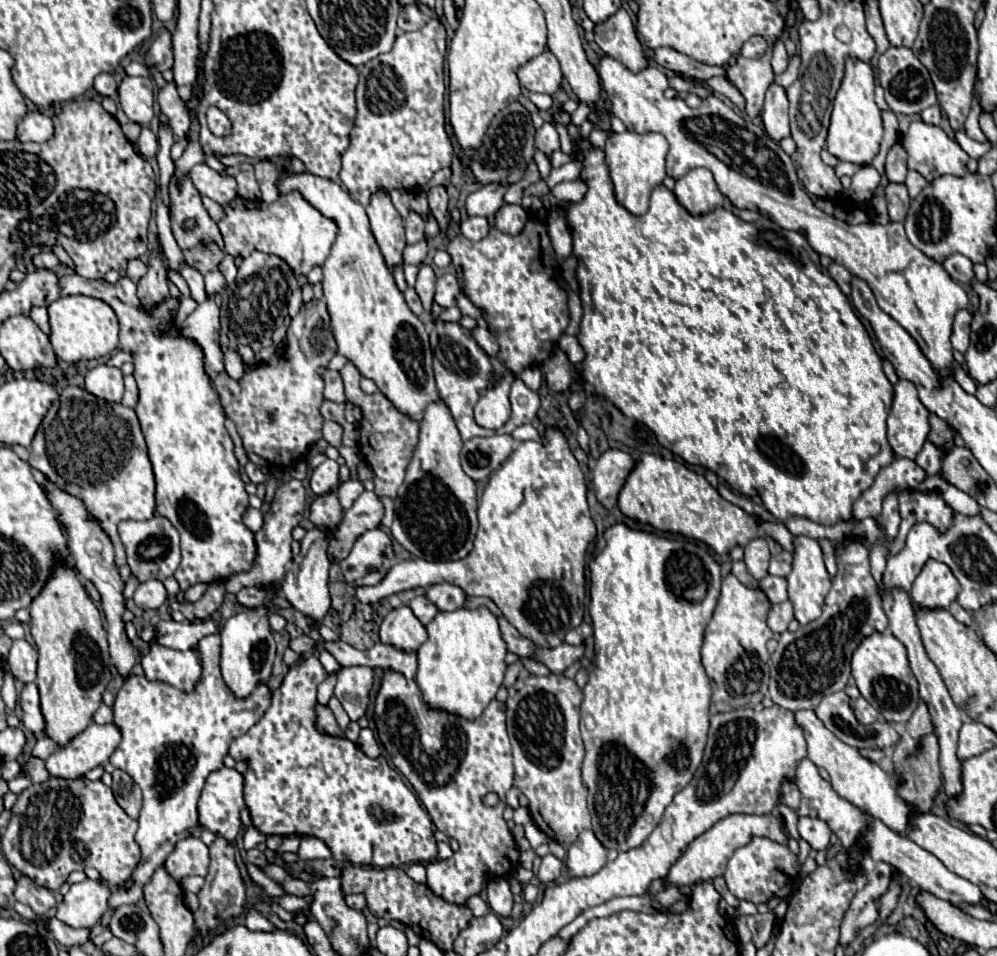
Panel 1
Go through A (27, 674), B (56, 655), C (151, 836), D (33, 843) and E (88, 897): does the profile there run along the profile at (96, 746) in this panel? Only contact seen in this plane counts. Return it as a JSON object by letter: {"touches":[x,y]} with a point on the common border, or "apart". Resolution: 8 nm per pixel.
{"A":"apart","B":{"touches":[77,735]},"C":{"touches":[120,740]},"D":{"touches":[67,778]},"E":"apart"}

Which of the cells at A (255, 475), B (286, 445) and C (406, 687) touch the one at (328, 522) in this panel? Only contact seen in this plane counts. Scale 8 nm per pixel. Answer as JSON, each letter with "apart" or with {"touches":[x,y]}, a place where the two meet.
{"A":"apart","B":"apart","C":"apart"}

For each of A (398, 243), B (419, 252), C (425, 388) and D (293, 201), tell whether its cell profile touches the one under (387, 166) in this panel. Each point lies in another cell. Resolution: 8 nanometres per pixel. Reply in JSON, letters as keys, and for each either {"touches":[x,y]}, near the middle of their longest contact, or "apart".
{"A":{"touches":[375,192]},"B":"apart","C":{"touches":[350,195]},"D":"apart"}

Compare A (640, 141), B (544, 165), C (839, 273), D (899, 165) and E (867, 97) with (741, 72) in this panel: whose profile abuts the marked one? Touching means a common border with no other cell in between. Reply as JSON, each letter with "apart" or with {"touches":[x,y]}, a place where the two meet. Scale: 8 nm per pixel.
{"A":"apart","B":"apart","C":"apart","D":"apart","E":"apart"}

